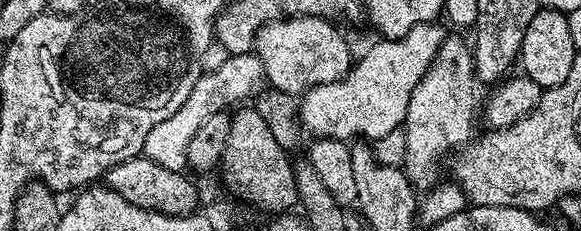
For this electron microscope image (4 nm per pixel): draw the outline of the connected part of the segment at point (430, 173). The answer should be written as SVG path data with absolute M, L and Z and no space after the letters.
M449 34L437 49L437 55L418 81L407 106L402 126L406 133L406 161L402 170L420 193L432 190L441 182L440 167L436 162L447 151L463 148L474 135L472 110L476 107L476 99L472 96L472 83L476 70L472 64L469 40L460 35L463 34Z

